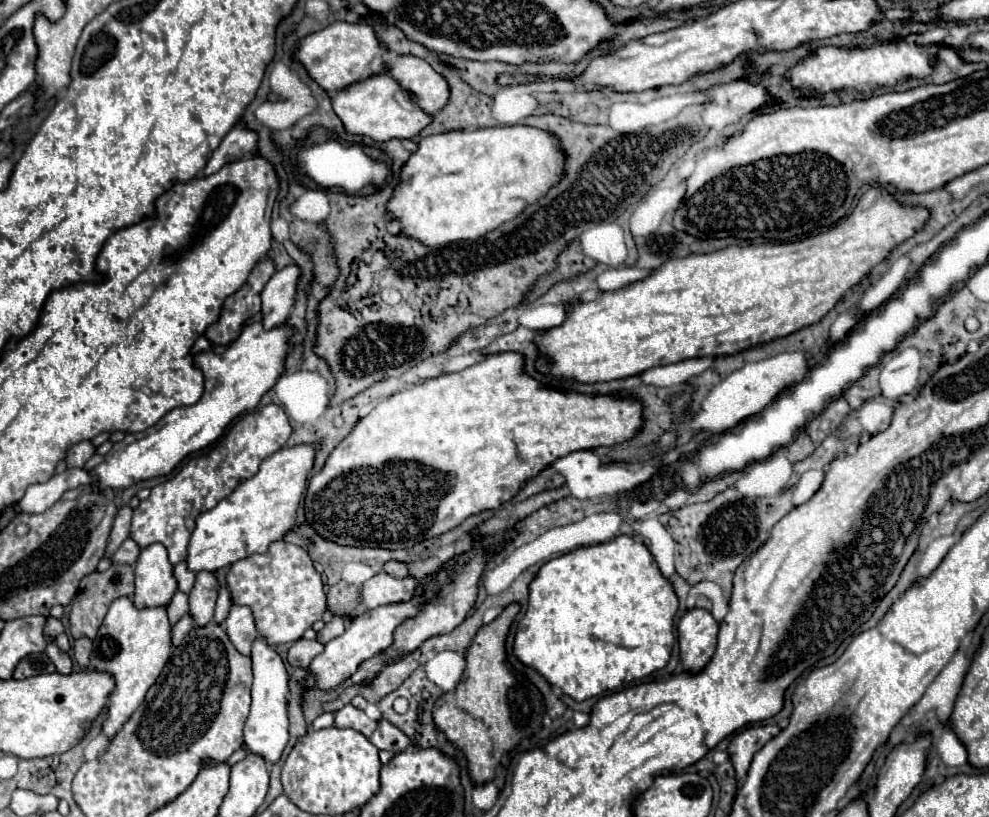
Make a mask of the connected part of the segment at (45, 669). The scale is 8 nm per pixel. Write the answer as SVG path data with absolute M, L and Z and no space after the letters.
M45 653L29 655L23 661L19 661L13 677L15 679L27 679L27 677L35 677L41 673L55 673L55 665L51 663L51 659Z

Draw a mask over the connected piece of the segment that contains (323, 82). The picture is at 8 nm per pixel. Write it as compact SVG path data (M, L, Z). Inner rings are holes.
M335 21L323 27L321 31L303 37L297 45L293 59L299 61L309 73L309 77L331 95L355 81L361 81L363 77L383 73L383 53L385 47L379 41L375 41L375 31L369 25Z

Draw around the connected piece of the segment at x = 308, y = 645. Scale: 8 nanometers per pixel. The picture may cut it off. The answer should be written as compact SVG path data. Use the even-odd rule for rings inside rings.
M299 639L291 645L291 649L287 653L287 661L293 667L303 667L305 669L321 651L323 651L323 645L317 639L313 639L313 641Z

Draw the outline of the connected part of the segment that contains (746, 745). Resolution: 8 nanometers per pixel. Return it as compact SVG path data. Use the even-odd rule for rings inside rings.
M757 725L757 727L747 727L747 729L739 731L739 733L731 739L727 753L729 753L729 759L731 759L733 767L735 767L735 777L737 777L737 781L747 775L753 755L755 755L769 739L773 739L777 733L779 733L779 727L777 727L777 725Z

